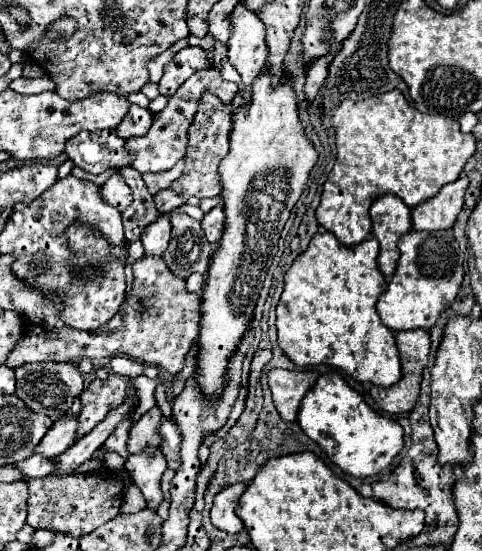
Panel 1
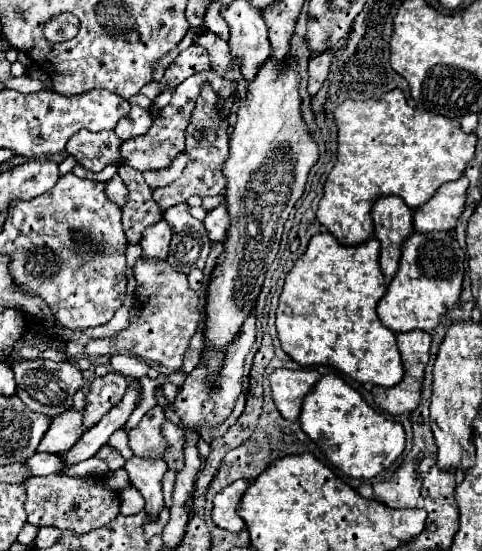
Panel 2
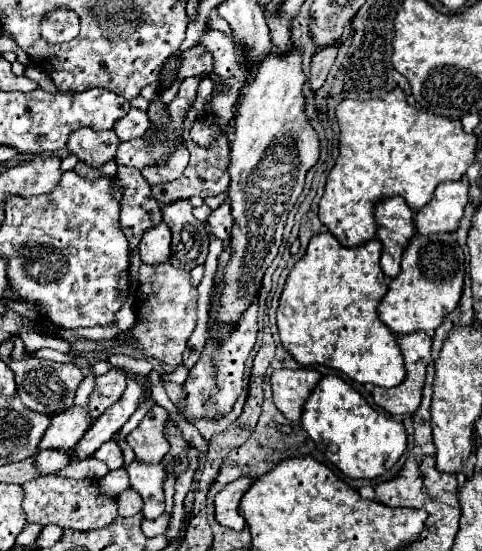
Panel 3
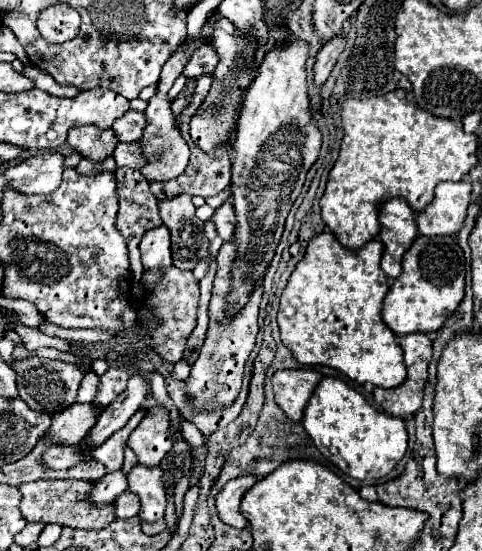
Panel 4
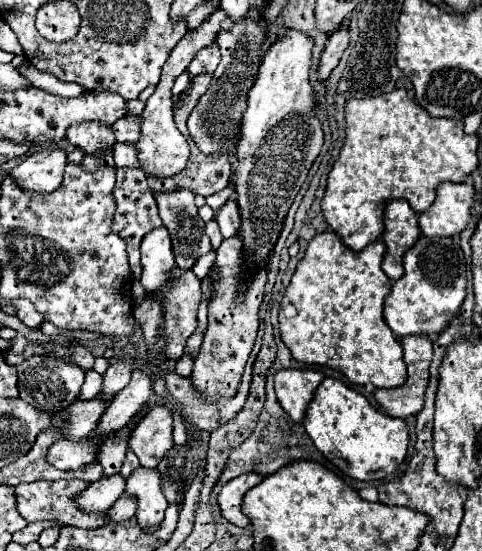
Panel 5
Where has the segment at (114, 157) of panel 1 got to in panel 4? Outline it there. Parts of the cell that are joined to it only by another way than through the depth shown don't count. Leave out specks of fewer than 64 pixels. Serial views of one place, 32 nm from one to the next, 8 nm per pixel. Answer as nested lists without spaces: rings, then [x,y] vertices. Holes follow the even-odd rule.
[[[92,124],[72,128],[72,132],[68,132],[66,142],[72,144],[74,150],[78,150],[82,156],[88,156],[96,162],[110,156],[114,152],[114,146],[118,144],[118,140],[110,128],[102,130]]]

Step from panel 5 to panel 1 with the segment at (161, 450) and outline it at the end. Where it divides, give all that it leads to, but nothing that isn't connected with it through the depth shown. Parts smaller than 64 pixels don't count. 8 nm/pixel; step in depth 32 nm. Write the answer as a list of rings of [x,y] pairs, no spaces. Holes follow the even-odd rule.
[[[154,406],[130,428],[128,450],[132,454],[140,454],[146,448],[162,448],[162,438],[158,434],[160,422],[162,422],[162,412],[158,406]]]

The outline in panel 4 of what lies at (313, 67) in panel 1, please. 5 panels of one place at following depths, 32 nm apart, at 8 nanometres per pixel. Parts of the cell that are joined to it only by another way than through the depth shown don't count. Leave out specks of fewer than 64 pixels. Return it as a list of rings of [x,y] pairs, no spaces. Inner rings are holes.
[[[334,36],[332,40],[328,40],[322,50],[316,56],[316,64],[314,64],[314,82],[318,86],[322,86],[326,82],[326,78],[330,76],[338,56],[342,54],[342,50],[346,48],[346,36]]]

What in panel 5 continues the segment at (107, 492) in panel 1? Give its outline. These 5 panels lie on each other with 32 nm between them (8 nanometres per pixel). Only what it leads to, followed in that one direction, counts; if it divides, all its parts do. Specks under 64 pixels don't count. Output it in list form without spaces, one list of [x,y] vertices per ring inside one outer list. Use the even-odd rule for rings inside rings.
[[[36,480],[30,484],[20,484],[16,488],[16,506],[18,512],[22,514],[24,520],[36,522],[36,520],[58,520],[68,526],[78,526],[78,528],[100,528],[104,526],[104,514],[86,514],[80,512],[78,506],[72,502],[72,498],[84,490],[88,482],[84,480]]]

